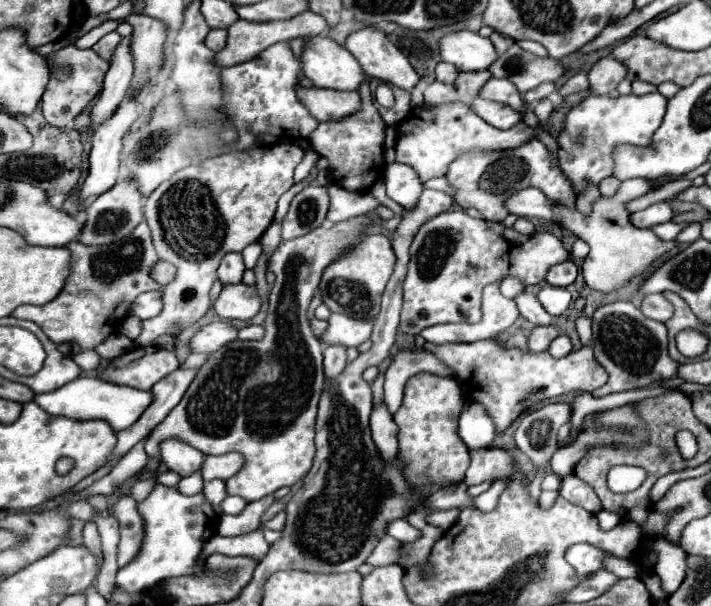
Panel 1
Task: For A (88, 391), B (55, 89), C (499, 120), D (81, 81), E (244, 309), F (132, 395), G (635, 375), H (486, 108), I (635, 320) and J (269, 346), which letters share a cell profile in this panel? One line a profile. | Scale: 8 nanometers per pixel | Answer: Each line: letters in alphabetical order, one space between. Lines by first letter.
A F
B D
C H
E
G I
J

